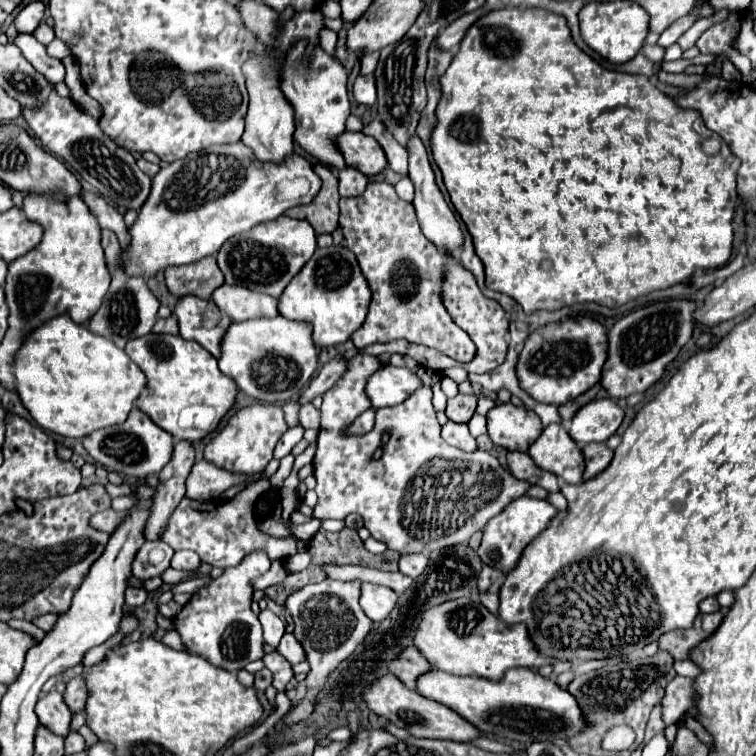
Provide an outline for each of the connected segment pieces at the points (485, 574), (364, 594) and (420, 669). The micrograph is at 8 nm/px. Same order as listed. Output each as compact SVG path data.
M483 566L481 574L479 574L479 578L477 578L477 590L479 590L479 594L485 594L485 592L489 590L489 586L495 582L497 576L499 576L497 570L493 570L493 568L489 568L489 566Z
M379 584L361 586L361 608L373 622L385 620L395 608L395 604L397 604L397 594L387 586Z
M409 646L407 650L403 650L401 656L391 666L391 672L397 674L397 678L409 690L415 690L417 688L417 678L427 674L429 670L433 670L433 666L427 662L427 658L415 646Z

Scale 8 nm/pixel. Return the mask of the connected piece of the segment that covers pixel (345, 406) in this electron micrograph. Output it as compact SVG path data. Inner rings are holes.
M357 354L349 360L349 370L343 378L323 394L321 430L315 452L315 491L319 500L313 517L345 520L349 514L359 514L371 536L399 554L433 552L463 544L471 534L483 530L489 518L523 496L529 484L515 480L489 452L475 450L473 454L465 454L445 444L431 404L429 386L417 388L399 406L379 408L375 412L375 428L369 434L343 438L339 432L371 408L365 382L380 367L375 356ZM385 432L391 434L389 444L383 446L379 460L371 460L375 448L381 446L375 442Z

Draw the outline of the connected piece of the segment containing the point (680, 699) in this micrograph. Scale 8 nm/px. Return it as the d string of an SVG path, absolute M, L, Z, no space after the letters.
M677 676L665 688L665 696L661 702L661 718L665 724L677 724L681 714L685 714L693 706L693 680Z

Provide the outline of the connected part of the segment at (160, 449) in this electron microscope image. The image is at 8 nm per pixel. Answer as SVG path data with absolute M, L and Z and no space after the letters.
M133 408L123 424L97 430L97 434L89 434L89 438L83 438L83 446L89 456L107 470L119 472L123 476L133 476L137 480L143 480L151 474L159 474L173 456L173 436L165 434L165 430L153 424L151 418L139 408Z

